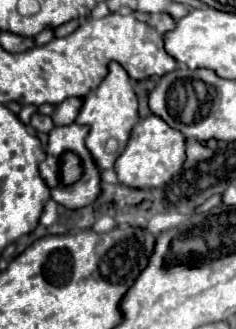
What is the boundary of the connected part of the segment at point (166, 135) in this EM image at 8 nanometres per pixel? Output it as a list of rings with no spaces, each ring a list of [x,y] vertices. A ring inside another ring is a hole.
[[[150,114],[148,118],[140,120],[134,126],[124,152],[114,164],[114,170],[118,174],[120,184],[138,188],[138,190],[148,190],[148,188],[158,188],[166,184],[182,168],[184,160],[186,160],[184,136],[178,130],[170,128],[164,120],[160,120],[160,116]]]

